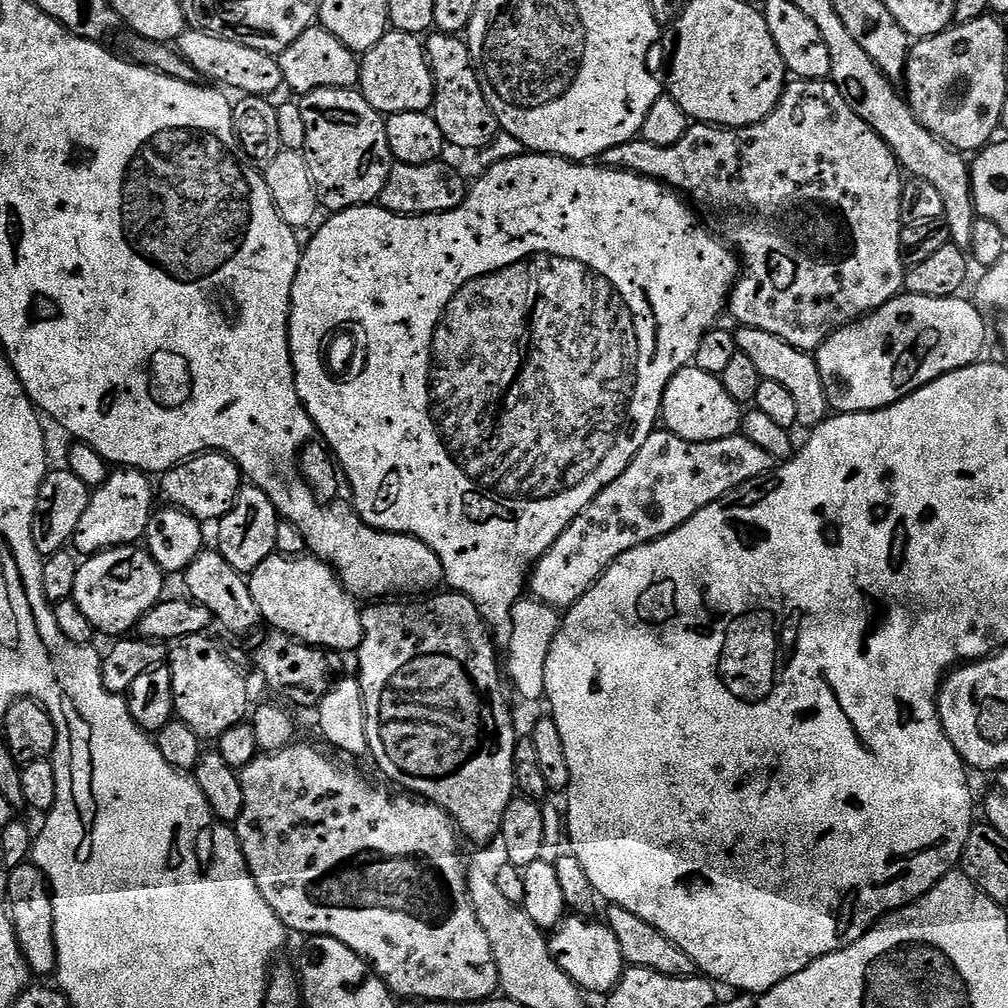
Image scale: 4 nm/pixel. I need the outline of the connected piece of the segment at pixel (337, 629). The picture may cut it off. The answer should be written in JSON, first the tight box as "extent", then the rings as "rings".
{"extent":[247,554,362,654],"rings":[[[273,554],[259,564],[247,577],[250,594],[258,602],[260,618],[269,629],[285,632],[304,644],[313,644],[333,654],[355,653],[359,649],[362,630],[361,605],[340,583],[332,565],[311,554],[282,556]]]}

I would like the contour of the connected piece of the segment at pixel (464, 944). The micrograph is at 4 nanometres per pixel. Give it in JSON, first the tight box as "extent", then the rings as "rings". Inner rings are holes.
{"extent":[234,742,500,1006],"rings":[[[294,742],[289,748],[283,748],[281,752],[270,752],[267,754],[257,755],[256,759],[249,762],[245,768],[239,769],[240,785],[242,786],[242,814],[236,819],[234,831],[236,837],[240,839],[240,849],[246,858],[246,866],[250,870],[250,874],[254,878],[254,882],[258,886],[258,890],[262,890],[262,898],[266,898],[266,902],[270,902],[270,910],[274,910],[274,914],[278,914],[278,918],[284,923],[285,929],[296,932],[304,932],[305,937],[328,935],[333,936],[343,945],[348,946],[354,951],[384,980],[386,987],[392,992],[394,997],[402,998],[402,996],[412,996],[416,1000],[445,1000],[449,1006],[456,1004],[468,1004],[479,1002],[495,997],[498,992],[500,979],[498,978],[498,970],[494,962],[494,954],[490,950],[490,938],[486,938],[486,930],[482,930],[482,926],[478,926],[478,914],[474,914],[474,906],[468,897],[468,868],[464,860],[460,857],[460,840],[458,829],[448,815],[446,815],[436,804],[430,804],[423,798],[404,798],[408,800],[395,800],[388,792],[383,792],[380,788],[375,788],[372,784],[367,784],[358,773],[352,768],[343,768],[340,764],[335,764],[328,756],[323,756],[316,748],[311,748],[308,744],[300,744]]]}

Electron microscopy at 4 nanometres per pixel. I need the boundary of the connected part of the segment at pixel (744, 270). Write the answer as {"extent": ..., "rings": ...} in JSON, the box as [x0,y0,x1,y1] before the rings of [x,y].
{"extent":[598,78,906,354],"rings":[[[830,78],[789,79],[778,106],[774,106],[774,110],[770,110],[770,114],[760,124],[751,124],[745,128],[722,128],[715,124],[696,122],[686,130],[686,134],[682,134],[682,138],[678,138],[678,142],[674,142],[674,146],[654,146],[654,142],[637,138],[630,142],[622,142],[622,146],[610,146],[610,150],[603,152],[598,160],[603,167],[617,168],[623,172],[645,176],[660,184],[667,184],[669,188],[683,194],[695,205],[699,215],[731,245],[742,265],[740,277],[736,279],[736,285],[732,287],[732,295],[728,297],[727,307],[730,316],[732,312],[733,318],[737,320],[735,322],[737,325],[754,330],[766,330],[766,334],[774,334],[774,338],[782,338],[782,342],[790,342],[790,346],[812,354],[838,329],[846,327],[861,316],[867,316],[869,312],[876,311],[895,296],[901,295],[906,269],[900,257],[898,242],[902,227],[900,211],[905,177],[890,146],[886,146],[886,142],[882,142],[879,134],[866,122],[862,122],[862,118],[858,118],[854,110],[850,110],[846,98],[842,98],[838,86],[834,86]]]}

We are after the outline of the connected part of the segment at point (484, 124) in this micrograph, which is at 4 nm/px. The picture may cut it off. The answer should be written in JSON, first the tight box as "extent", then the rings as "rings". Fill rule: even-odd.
{"extent":[426,32,502,148],"rings":[[[436,32],[427,37],[426,51],[436,91],[430,112],[436,117],[438,130],[442,130],[445,141],[451,147],[453,144],[456,148],[484,148],[502,129],[494,110],[486,102],[486,94],[480,85],[480,76],[472,63],[467,43],[459,35]]]}

